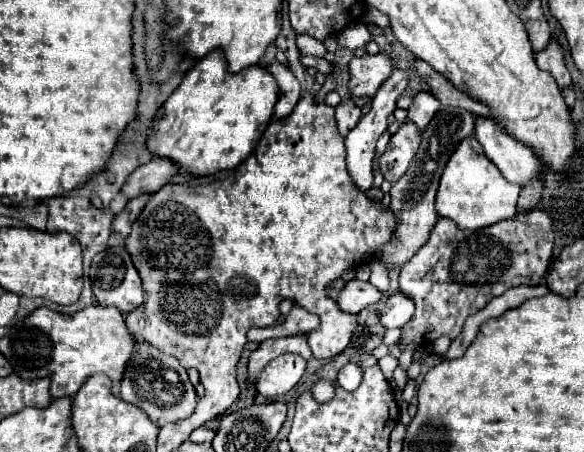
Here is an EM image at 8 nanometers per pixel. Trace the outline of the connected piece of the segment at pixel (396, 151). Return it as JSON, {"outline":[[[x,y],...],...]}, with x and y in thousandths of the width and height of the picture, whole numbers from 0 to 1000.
{"outline":[[[690,270],[687,283],[670,301],[670,314],[649,350],[649,376],[666,403],[680,403],[693,376],[700,376],[721,314],[721,288],[707,270]]]}

